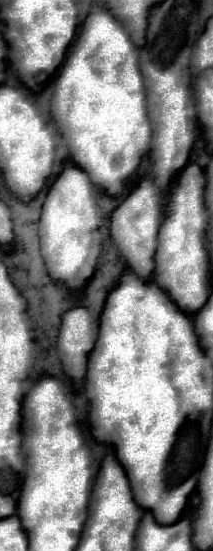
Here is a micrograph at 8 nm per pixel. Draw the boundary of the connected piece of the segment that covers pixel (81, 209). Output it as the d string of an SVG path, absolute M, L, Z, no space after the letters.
M67 164L49 188L39 220L39 240L45 266L53 280L63 282L69 292L79 292L89 284L89 280L95 276L97 260L101 254L97 194L87 174L83 174L83 170L77 166Z

